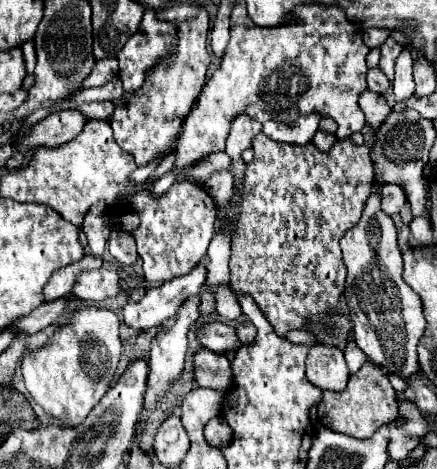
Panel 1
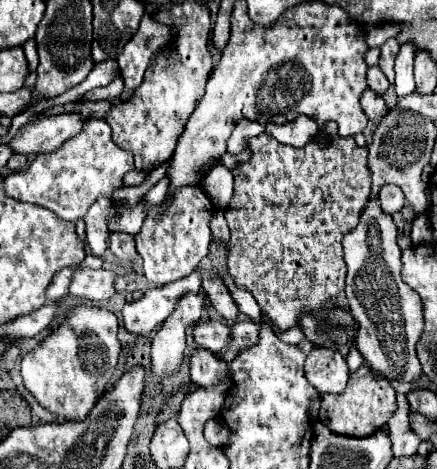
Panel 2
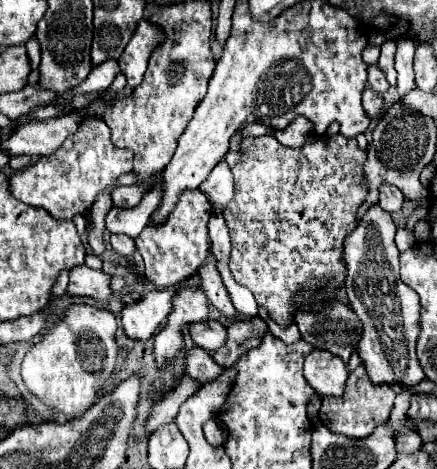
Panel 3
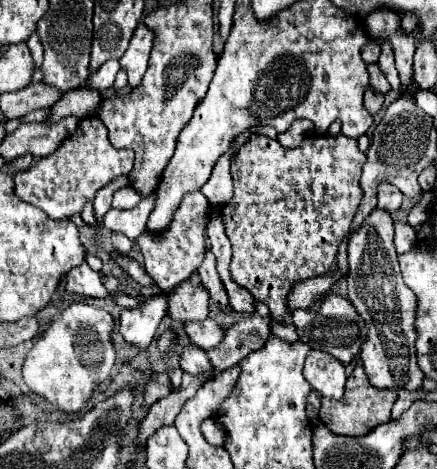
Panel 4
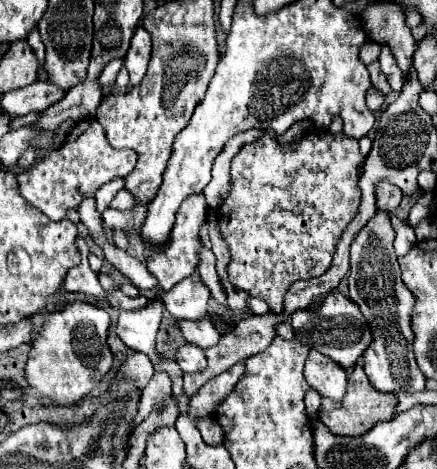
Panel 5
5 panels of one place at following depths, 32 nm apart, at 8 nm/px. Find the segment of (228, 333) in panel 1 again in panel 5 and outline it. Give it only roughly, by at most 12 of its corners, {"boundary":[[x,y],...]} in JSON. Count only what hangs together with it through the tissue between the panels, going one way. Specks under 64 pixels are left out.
{"boundary":[[176,320],[186,342],[208,350],[220,340],[210,320]]}

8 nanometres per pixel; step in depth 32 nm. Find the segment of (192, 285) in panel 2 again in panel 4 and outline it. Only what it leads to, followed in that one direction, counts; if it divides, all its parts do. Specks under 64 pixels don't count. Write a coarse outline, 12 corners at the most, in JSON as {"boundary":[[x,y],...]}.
{"boundary":[[150,296],[120,312],[118,332],[128,344],[148,350],[168,302]]}

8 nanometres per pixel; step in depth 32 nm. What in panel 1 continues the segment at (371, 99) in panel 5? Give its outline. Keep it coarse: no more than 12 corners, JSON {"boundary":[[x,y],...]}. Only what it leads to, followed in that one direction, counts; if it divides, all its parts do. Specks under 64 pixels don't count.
{"boundary":[[362,92],[362,108],[368,124],[378,128],[390,114],[380,94]]}

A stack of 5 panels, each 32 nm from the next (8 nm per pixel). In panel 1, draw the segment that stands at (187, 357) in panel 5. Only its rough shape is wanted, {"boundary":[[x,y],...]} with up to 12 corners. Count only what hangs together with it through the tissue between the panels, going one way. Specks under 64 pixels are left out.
{"boundary":[[206,348],[194,354],[194,380],[202,388],[228,388],[230,360]]}

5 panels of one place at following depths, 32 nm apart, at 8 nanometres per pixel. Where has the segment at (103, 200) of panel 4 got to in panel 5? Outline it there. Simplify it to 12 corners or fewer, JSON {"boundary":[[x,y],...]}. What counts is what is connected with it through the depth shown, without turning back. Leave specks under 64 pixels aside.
{"boundary":[[122,178],[98,188],[96,208],[104,212],[118,190],[122,190]]}

